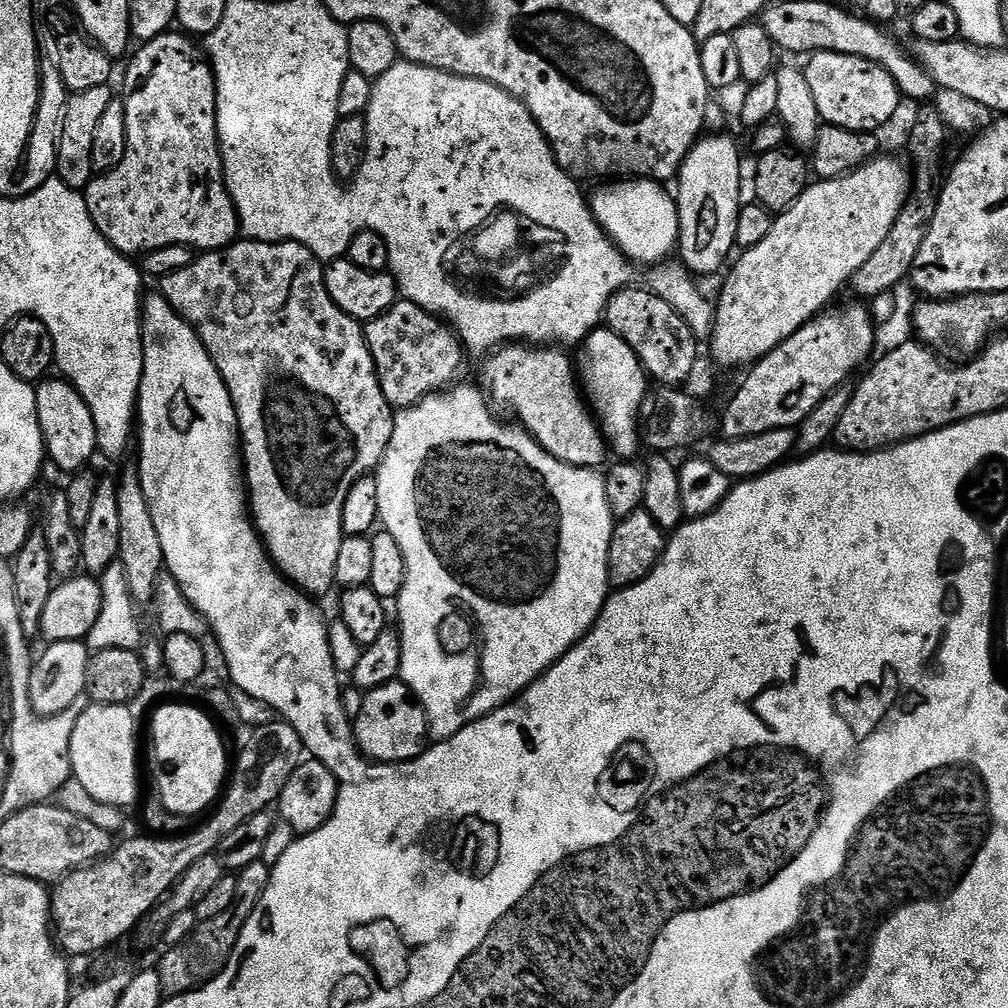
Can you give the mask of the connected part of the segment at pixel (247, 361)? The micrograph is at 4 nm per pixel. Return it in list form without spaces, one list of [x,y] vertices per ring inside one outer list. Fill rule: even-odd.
[[[251,238],[237,239],[236,243],[216,252],[205,252],[197,255],[190,266],[182,270],[174,270],[174,274],[163,277],[159,281],[159,291],[170,302],[170,306],[183,320],[196,329],[204,348],[210,354],[218,374],[224,379],[226,390],[232,399],[232,405],[240,427],[240,442],[242,445],[242,472],[246,477],[246,495],[250,501],[250,515],[264,541],[265,548],[272,558],[272,563],[282,573],[285,580],[292,581],[301,592],[319,598],[327,594],[336,584],[336,567],[338,566],[338,550],[344,541],[342,526],[342,510],[346,506],[346,498],[353,486],[362,477],[375,473],[388,453],[392,431],[394,430],[394,409],[386,402],[386,394],[382,394],[380,379],[376,373],[376,363],[368,349],[361,321],[350,318],[330,298],[324,281],[325,265],[306,246],[293,240],[254,240]],[[302,266],[312,266],[312,290],[304,292],[296,288],[296,304],[300,304],[300,312],[288,308],[294,282]]]

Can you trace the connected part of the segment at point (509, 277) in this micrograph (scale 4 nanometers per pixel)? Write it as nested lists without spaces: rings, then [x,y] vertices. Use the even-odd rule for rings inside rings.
[[[500,206],[500,214],[488,214],[484,220],[480,220],[475,227],[461,232],[455,240],[452,240],[448,248],[445,248],[440,268],[446,274],[447,281],[454,282],[460,292],[472,292],[472,296],[484,296],[484,303],[514,304],[523,303],[530,296],[536,296],[540,289],[547,288],[553,281],[559,280],[561,272],[568,267],[572,260],[572,240],[559,228],[532,228],[532,224],[524,224],[524,220],[516,220],[516,242],[514,246],[504,252],[496,260],[482,258],[476,244],[468,244],[468,234],[474,232],[474,236],[480,236],[488,226],[490,220],[504,216],[504,212],[520,212],[520,208]]]

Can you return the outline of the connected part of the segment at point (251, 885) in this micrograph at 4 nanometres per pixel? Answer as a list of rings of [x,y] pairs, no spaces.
[[[263,862],[246,865],[236,876],[236,897],[230,910],[218,914],[218,918],[203,921],[187,940],[165,951],[166,954],[158,965],[158,971],[168,996],[183,996],[186,992],[193,992],[224,971],[238,942],[242,926],[250,918],[250,914],[256,909],[256,903],[266,890],[269,875],[269,865]]]

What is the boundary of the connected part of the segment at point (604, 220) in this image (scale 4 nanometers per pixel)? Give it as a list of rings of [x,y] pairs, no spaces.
[[[620,178],[605,184],[608,185],[590,196],[590,207],[616,247],[637,265],[655,266],[667,261],[671,257],[668,255],[677,251],[680,239],[680,219],[673,193],[667,192],[663,183],[643,178]]]

